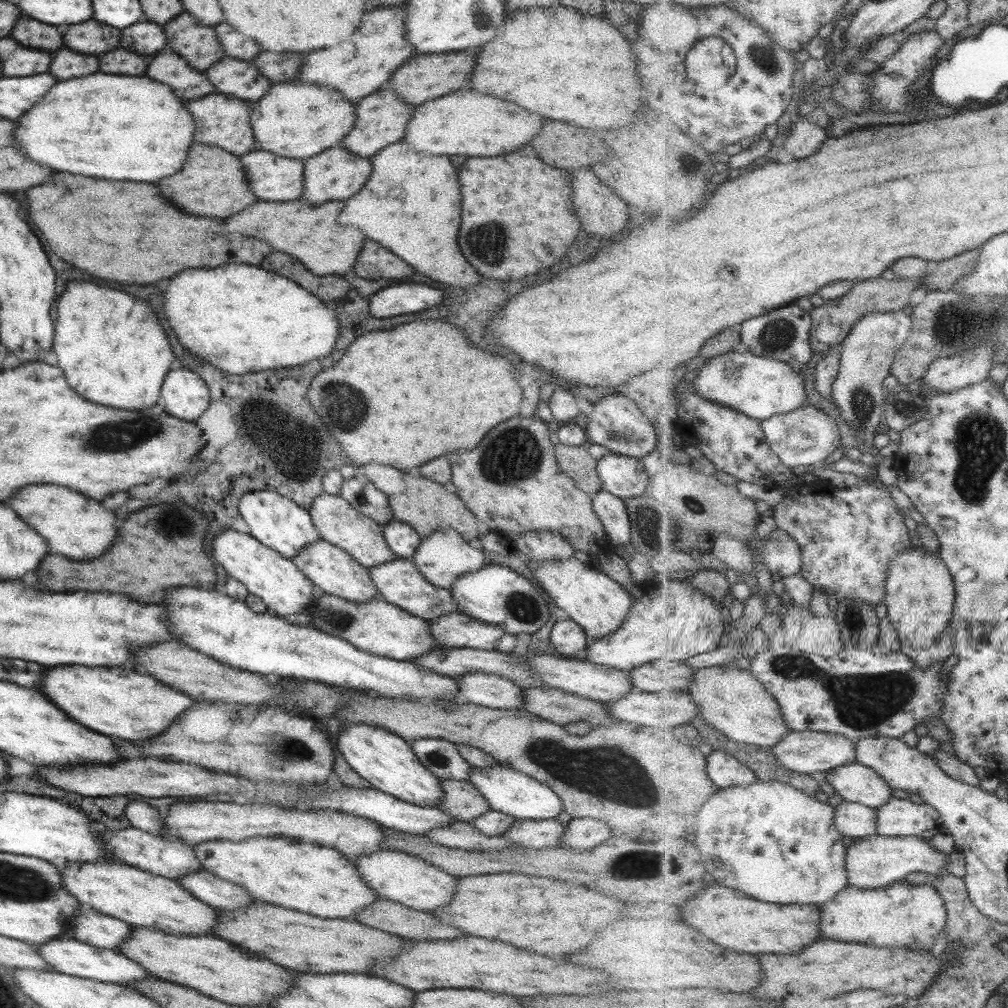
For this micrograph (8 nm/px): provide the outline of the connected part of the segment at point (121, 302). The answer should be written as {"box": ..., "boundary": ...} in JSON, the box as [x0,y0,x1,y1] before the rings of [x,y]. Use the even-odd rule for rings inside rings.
{"box":[52,282,175,410],"boundary":[[[69,282],[63,290],[63,294],[57,297],[57,319],[52,334],[52,351],[57,358],[56,366],[63,372],[66,378],[67,384],[86,401],[92,402],[96,405],[103,407],[109,407],[112,409],[121,410],[141,410],[155,405],[159,395],[160,388],[163,384],[165,374],[169,373],[169,366],[171,366],[171,360],[175,358],[173,352],[171,352],[171,346],[167,342],[167,336],[165,332],[159,328],[159,322],[157,322],[157,316],[153,314],[153,310],[149,308],[147,302],[135,298],[135,296],[129,296],[129,294],[123,294],[119,290],[111,290],[111,288],[103,288],[103,286],[95,286],[91,282]]]}

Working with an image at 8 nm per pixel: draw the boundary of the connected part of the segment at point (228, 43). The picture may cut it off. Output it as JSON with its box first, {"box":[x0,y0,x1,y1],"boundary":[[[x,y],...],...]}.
{"box":[213,22,260,62],"boundary":[[[225,22],[215,25],[213,28],[217,33],[224,54],[228,57],[251,62],[260,53],[259,44],[253,38],[239,34],[235,28],[227,26]]]}

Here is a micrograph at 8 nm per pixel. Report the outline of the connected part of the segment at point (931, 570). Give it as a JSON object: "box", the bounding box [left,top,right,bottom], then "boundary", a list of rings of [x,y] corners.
{"box":[886,545,956,650],"boundary":[[[924,545],[908,548],[907,552],[902,552],[893,557],[889,573],[887,573],[886,594],[887,617],[895,625],[899,642],[906,650],[911,648],[923,650],[933,647],[941,639],[941,635],[947,630],[948,625],[954,618],[956,604],[954,576],[951,575],[950,568],[939,553],[927,550]]]}

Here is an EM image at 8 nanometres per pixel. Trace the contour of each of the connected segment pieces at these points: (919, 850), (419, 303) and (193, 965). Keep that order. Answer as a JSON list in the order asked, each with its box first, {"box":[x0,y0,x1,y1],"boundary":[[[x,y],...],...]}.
[{"box":[846,834,949,889],"boundary":[[[872,834],[854,839],[849,847],[846,867],[850,884],[862,889],[878,889],[907,879],[911,873],[927,873],[932,878],[940,877],[939,870],[947,864],[949,855],[935,848],[931,840],[921,837],[894,837]]]},{"box":[368,283,444,318],"boundary":[[[402,283],[375,291],[368,298],[368,311],[373,318],[411,314],[441,305],[444,295],[439,289],[423,283]]]},{"box":[116,926,299,1006],"boundary":[[[134,926],[118,944],[116,951],[141,968],[150,976],[196,990],[203,996],[227,1002],[233,1006],[261,1006],[289,986],[289,978],[299,973],[291,969],[271,964],[251,951],[245,951],[230,942],[207,936],[177,936],[158,930]]]}]

